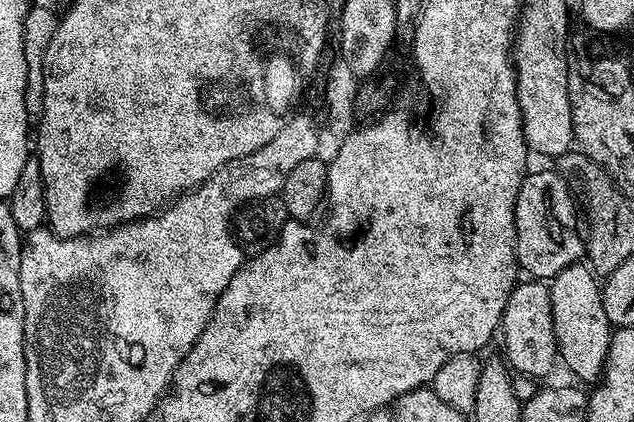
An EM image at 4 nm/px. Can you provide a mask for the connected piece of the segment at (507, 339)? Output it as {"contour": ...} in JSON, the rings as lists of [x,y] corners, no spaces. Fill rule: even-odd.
{"contour":[[[532,278],[518,283],[503,310],[499,341],[505,347],[503,359],[514,373],[540,378],[558,363],[557,339],[551,316],[549,284]],[[526,283],[526,284],[525,284]]]}

